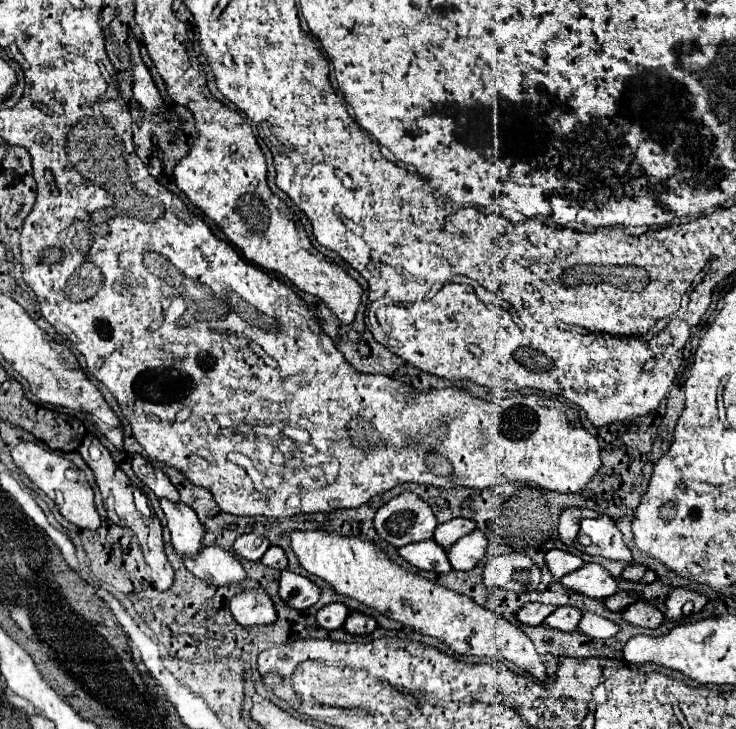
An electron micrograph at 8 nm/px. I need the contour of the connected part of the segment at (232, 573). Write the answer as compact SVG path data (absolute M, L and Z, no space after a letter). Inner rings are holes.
M203 546L203 552L199 552L195 560L185 560L183 564L197 578L215 586L225 586L245 578L245 570L239 560L221 546Z

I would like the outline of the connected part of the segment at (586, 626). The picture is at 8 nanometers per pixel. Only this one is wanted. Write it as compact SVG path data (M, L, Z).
M585 612L577 630L583 632L585 636L589 636L589 638L611 638L619 632L619 624L615 624L609 618L603 618L599 614Z

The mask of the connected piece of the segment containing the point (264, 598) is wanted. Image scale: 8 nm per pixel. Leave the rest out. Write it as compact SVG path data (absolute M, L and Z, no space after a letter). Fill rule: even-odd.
M249 588L235 594L229 602L233 618L241 626L255 626L255 624L271 624L277 620L273 602L263 588Z

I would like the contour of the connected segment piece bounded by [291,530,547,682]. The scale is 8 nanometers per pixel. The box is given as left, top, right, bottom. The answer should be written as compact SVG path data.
M313 530L291 532L291 548L307 572L329 582L339 594L355 598L401 624L443 640L457 654L507 660L521 670L527 670L539 682L547 680L545 666L521 626L481 604L475 604L475 600L467 600L467 596L459 596L459 592L451 592L433 580L401 568L375 542L355 536L339 536L337 532Z

